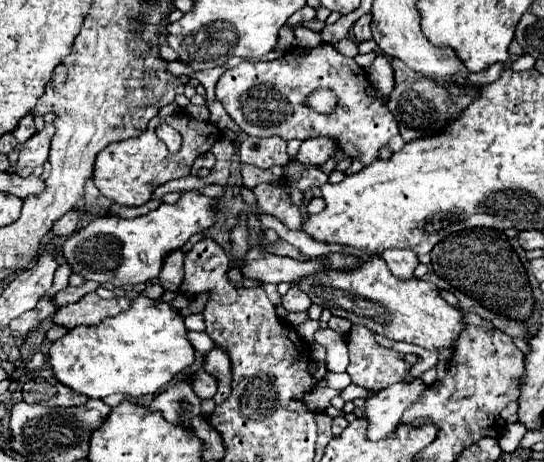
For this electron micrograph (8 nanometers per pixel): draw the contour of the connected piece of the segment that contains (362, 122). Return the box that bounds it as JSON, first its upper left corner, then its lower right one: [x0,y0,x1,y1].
[216,43,398,165]

